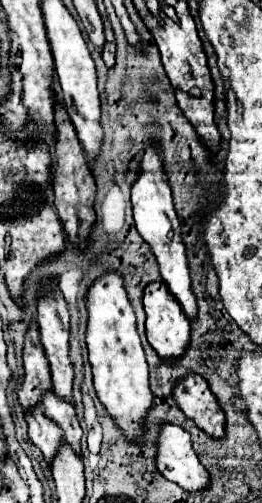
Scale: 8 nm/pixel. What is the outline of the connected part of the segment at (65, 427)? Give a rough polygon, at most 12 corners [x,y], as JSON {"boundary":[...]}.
{"boundary":[[45,396],[43,412],[63,430],[63,438],[81,456],[81,426],[75,408]]}

